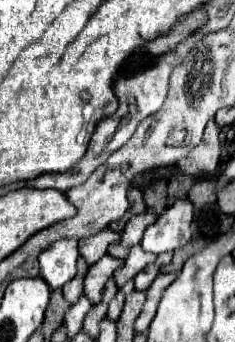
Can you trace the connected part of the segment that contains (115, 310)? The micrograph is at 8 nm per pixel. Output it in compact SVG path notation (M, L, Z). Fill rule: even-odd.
M130 280L128 284L124 284L124 286L118 290L116 298L110 302L108 318L112 318L112 320L118 320L118 318L120 318L122 308L124 308L124 298L126 298L126 294L128 294L128 292L132 292L132 290L134 290L134 280Z

